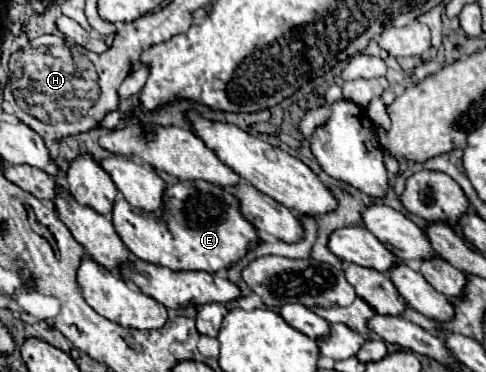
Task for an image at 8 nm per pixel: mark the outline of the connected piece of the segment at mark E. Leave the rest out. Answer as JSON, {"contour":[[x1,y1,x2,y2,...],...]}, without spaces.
{"contour":[[180,180,164,190,162,212,142,212,118,198,112,210,118,236,140,260,156,266,180,270,220,272,242,260,260,244,256,226,240,212,240,200,232,190,204,180]]}

